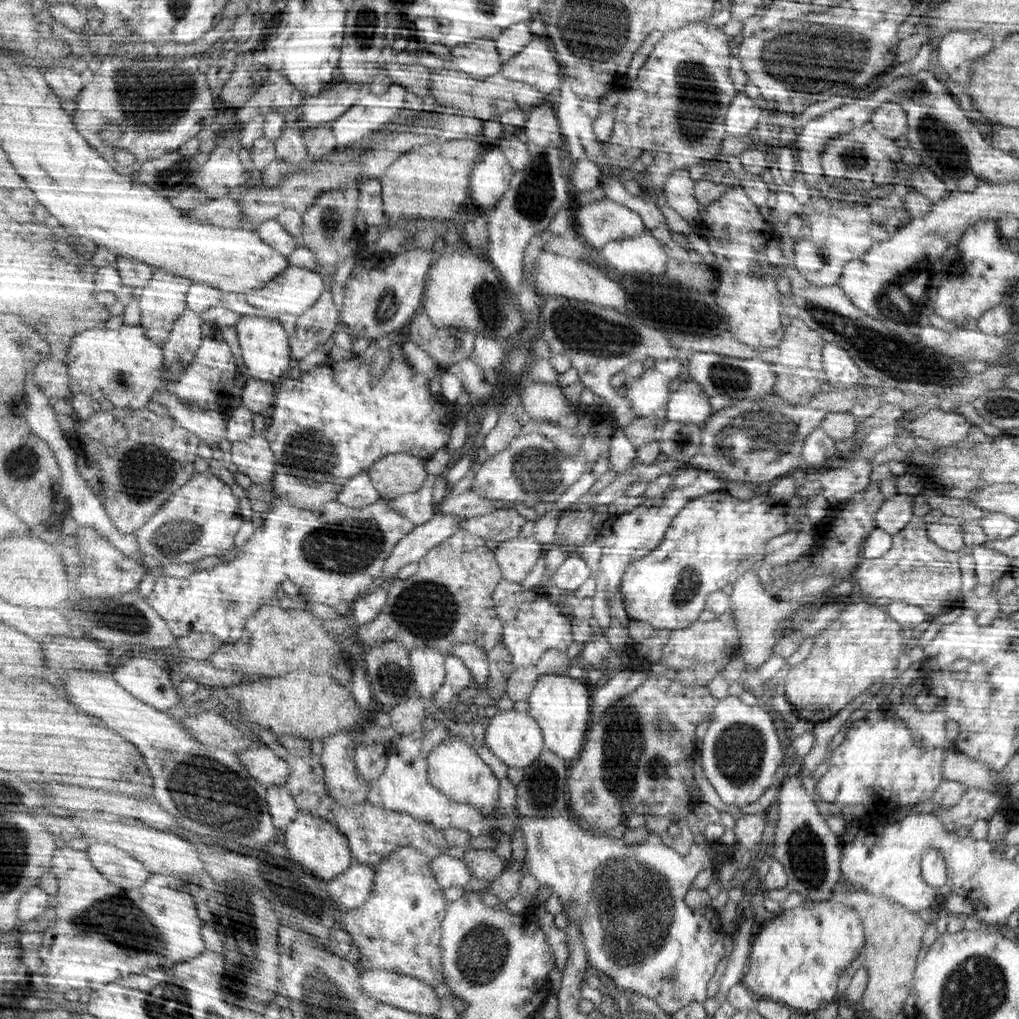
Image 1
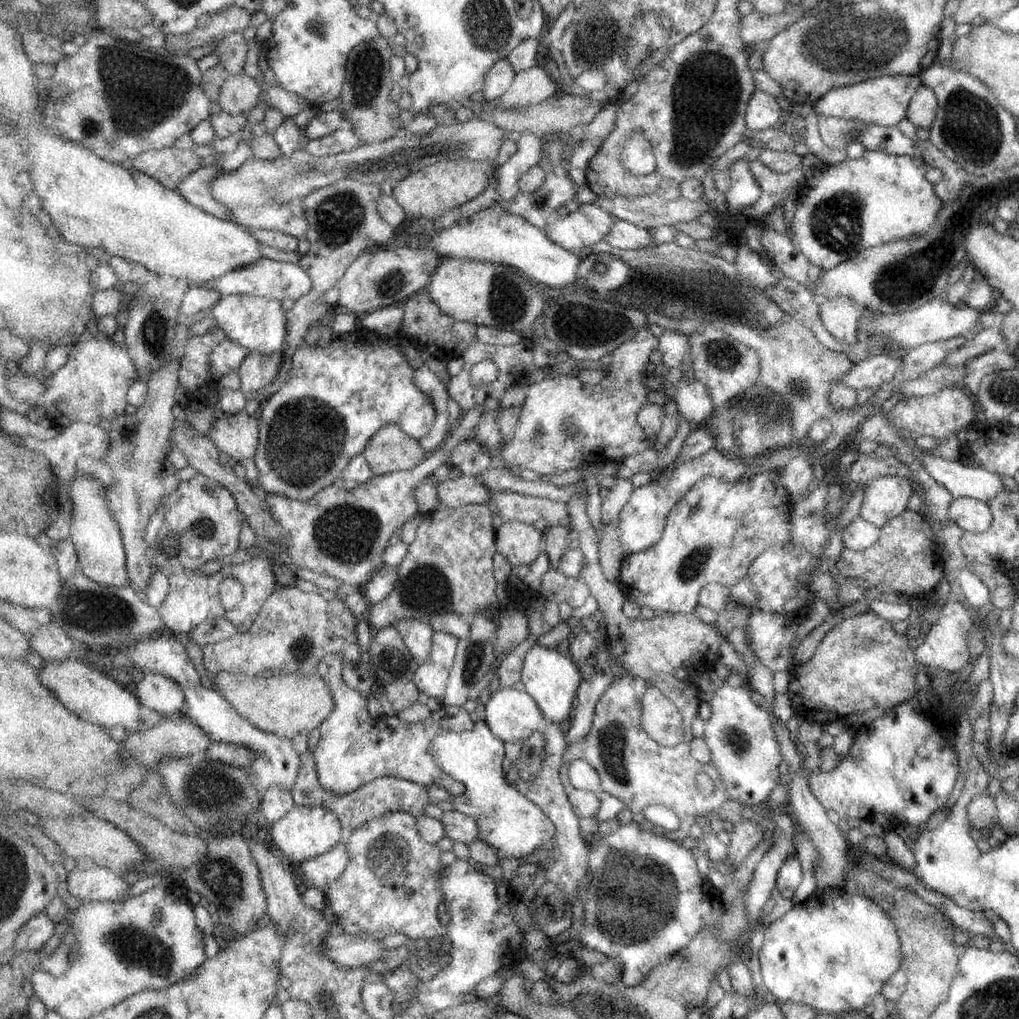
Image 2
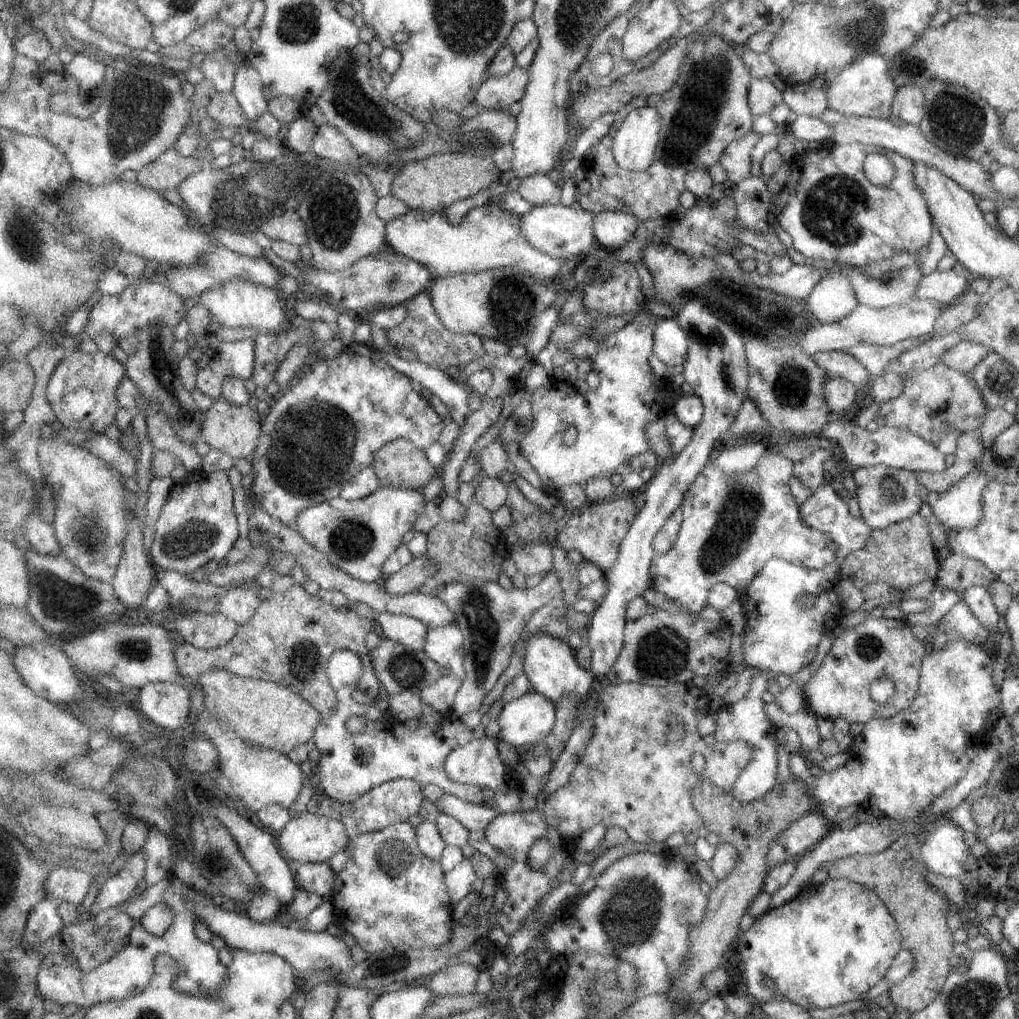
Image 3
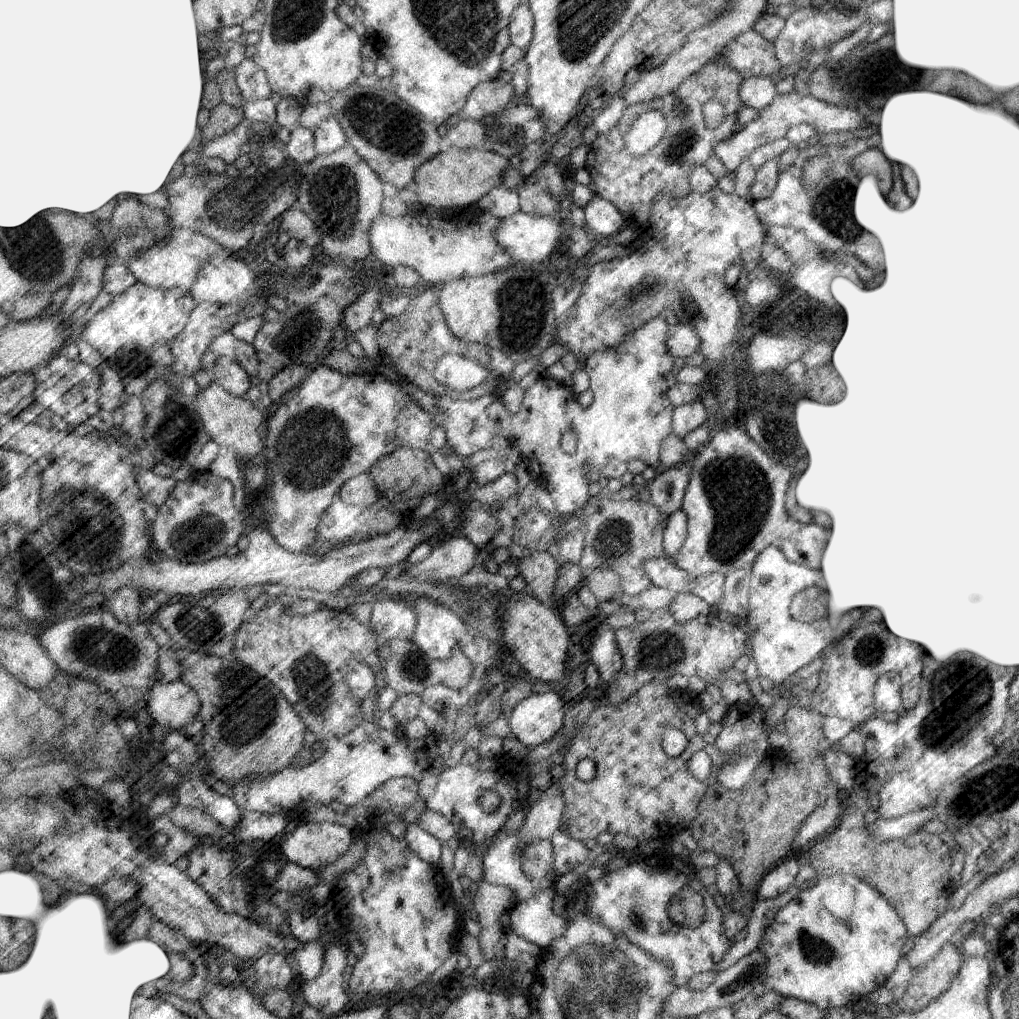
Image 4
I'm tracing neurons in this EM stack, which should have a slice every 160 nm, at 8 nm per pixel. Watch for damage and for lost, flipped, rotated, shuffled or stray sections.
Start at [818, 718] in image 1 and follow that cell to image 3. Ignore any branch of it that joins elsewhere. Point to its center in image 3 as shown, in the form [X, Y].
[842, 687]

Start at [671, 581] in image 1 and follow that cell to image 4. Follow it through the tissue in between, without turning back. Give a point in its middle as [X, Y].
[737, 506]

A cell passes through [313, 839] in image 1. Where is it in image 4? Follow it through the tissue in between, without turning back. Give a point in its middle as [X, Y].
[313, 845]

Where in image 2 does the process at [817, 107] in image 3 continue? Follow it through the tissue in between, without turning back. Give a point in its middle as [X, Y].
[837, 132]

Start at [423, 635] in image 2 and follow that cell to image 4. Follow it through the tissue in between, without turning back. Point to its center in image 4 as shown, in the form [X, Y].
[394, 621]

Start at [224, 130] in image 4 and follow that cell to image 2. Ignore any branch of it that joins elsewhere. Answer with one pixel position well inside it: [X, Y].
[241, 95]

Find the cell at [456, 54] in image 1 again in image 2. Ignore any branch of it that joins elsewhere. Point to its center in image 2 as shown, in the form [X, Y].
[501, 77]

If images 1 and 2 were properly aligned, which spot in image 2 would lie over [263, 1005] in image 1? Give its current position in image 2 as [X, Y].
[254, 992]

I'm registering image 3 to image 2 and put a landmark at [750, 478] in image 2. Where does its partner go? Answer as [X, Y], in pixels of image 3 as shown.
[749, 479]

